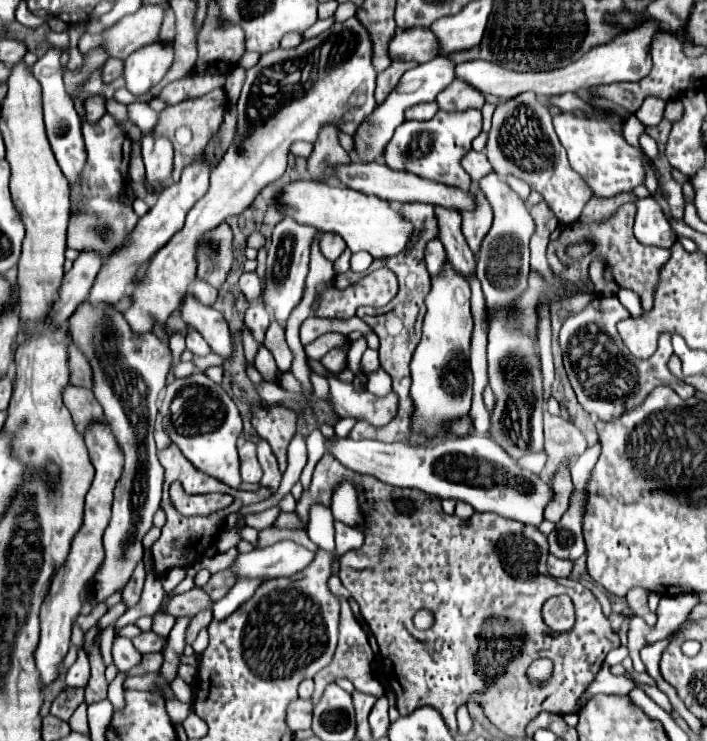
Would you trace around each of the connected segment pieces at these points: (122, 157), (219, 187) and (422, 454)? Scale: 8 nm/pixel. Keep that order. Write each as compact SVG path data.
M74 100L74 104L82 120L82 136L88 158L84 172L80 172L80 188L76 188L76 184L70 184L70 200L76 200L76 196L80 196L80 208L84 208L84 212L80 212L80 220L76 220L76 216L72 216L70 212L66 242L68 248L74 248L78 252L84 252L84 248L96 248L96 252L100 252L100 260L108 260L108 256L116 252L116 248L120 248L124 240L128 240L128 232L132 232L138 222L132 206L120 204L120 200L116 200L116 196L120 196L120 188L124 188L126 184L130 140L110 114L104 114L98 122L88 122L84 100Z
M348 18L346 22L336 22L332 28L322 32L320 36L312 40L304 40L296 48L276 48L268 54L262 54L260 62L248 70L246 82L238 100L238 130L232 146L228 148L226 156L218 166L212 170L210 176L210 190L204 198L200 198L194 208L186 216L186 224L172 240L158 250L158 254L150 260L146 274L136 284L136 290L132 294L132 304L128 310L124 310L126 320L130 322L134 332L150 332L154 322L166 322L166 318L180 308L186 288L196 278L196 242L212 228L216 228L220 222L224 222L232 214L244 212L252 200L258 196L258 192L270 184L272 180L278 180L284 174L286 158L290 152L290 144L304 140L304 142L316 142L318 130L326 122L334 122L342 132L352 136L356 128L362 124L364 116L376 108L374 100L374 78L376 72L372 68L372 42L366 28L358 22L358 18Z
M470 434L458 440L440 440L428 446L386 444L376 440L348 440L330 438L330 452L346 468L376 476L392 486L420 488L426 494L440 498L464 500L474 506L476 512L494 512L504 518L512 518L524 524L538 526L544 520L544 508L554 498L552 486L534 472L522 470L496 442L482 434Z

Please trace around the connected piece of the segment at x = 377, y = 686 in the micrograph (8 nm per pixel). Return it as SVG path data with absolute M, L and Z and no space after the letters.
M338 596L340 600L340 640L338 640L338 648L336 648L336 654L332 658L332 662L328 664L328 668L322 668L316 676L314 676L314 684L316 684L316 690L314 690L314 702L318 702L318 698L322 696L322 690L338 680L338 678L348 678L353 684L355 689L373 695L377 698L385 694L385 690L378 680L377 661L376 655L368 644L368 636L366 632L362 630L362 626L358 624L358 620L354 618L352 610L350 610L350 604L346 598Z

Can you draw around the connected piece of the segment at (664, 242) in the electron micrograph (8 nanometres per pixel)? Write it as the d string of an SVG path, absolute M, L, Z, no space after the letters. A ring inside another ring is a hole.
M648 196L638 200L638 214L636 214L636 224L634 224L634 236L648 246L660 246L660 248L670 248L676 242L676 234L664 216L660 204Z

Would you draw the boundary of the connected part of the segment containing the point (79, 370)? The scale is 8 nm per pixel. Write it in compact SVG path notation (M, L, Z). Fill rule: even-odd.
M74 344L68 346L68 368L70 368L70 382L72 384L84 386L84 388L92 388L90 364L88 364L84 354Z

